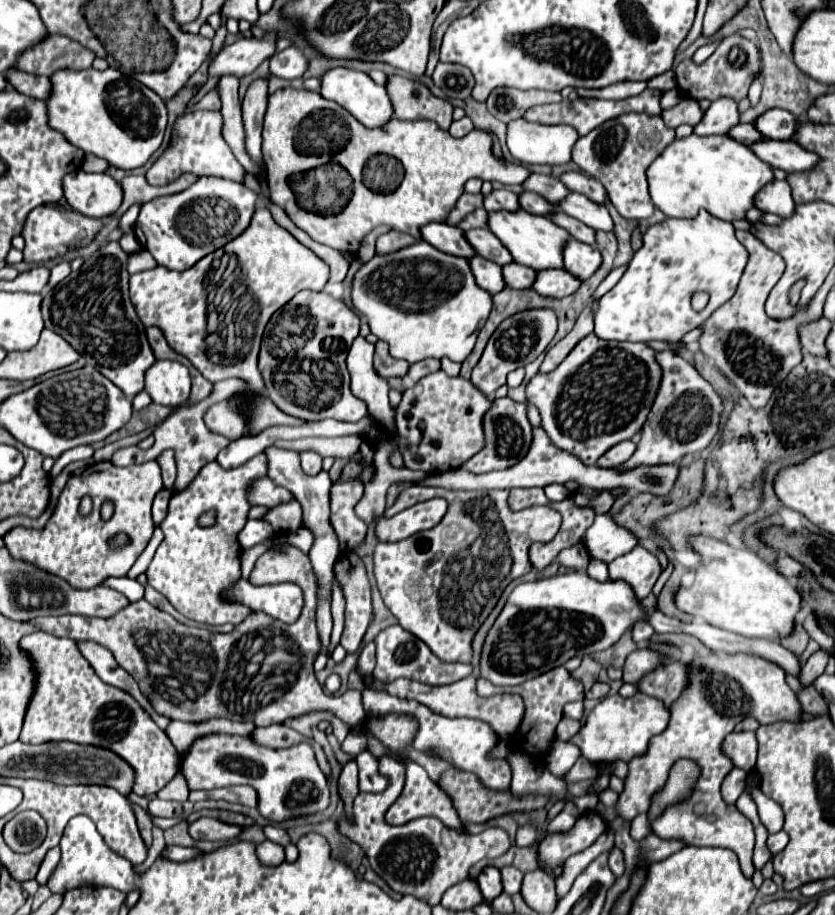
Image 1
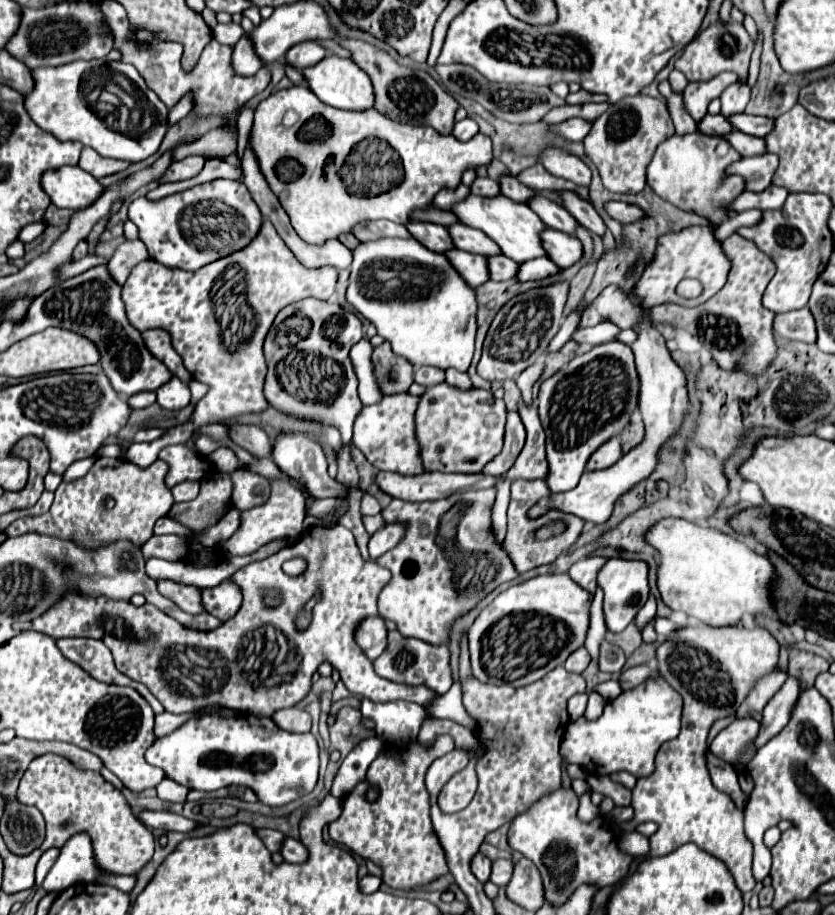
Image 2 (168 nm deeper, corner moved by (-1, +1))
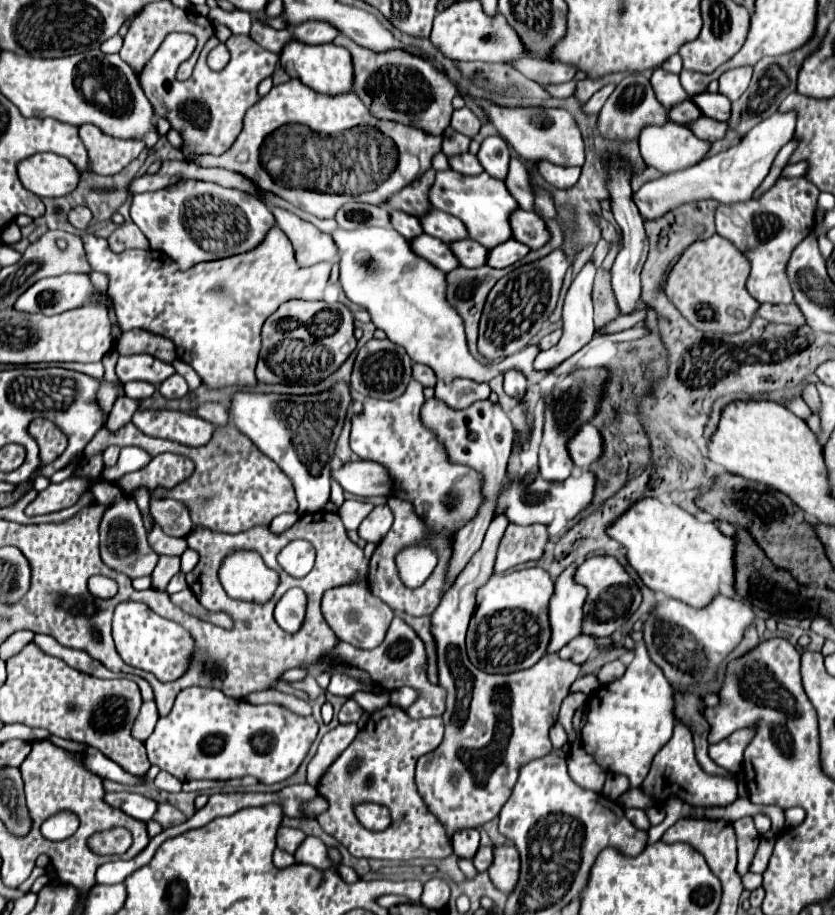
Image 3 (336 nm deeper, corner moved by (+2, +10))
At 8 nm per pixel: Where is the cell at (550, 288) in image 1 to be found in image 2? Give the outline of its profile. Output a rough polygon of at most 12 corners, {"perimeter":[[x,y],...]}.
{"perimeter":[[533,258],[517,270],[517,280],[539,280],[559,268],[549,258]]}

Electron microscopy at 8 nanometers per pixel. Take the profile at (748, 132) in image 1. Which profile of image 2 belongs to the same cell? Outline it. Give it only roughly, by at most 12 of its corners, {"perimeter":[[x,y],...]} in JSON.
{"perimeter":[[707,114],[697,130],[707,136],[723,136],[731,132],[725,116]]}

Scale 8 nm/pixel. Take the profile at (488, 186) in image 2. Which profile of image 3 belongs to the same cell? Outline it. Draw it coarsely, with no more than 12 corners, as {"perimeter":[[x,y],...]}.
{"perimeter":[[472,153],[450,157],[450,167],[462,175],[484,173]]}

